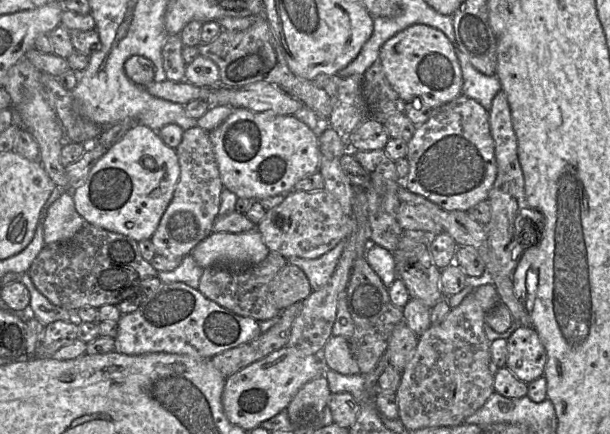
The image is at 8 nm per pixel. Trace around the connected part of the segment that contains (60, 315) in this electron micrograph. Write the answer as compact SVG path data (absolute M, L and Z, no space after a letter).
M28 273L19 276L22 284L26 286L30 294L30 304L22 311L30 313L30 316L35 317L44 325L51 324L55 321L64 321L75 323L77 319L72 315L73 312L68 312L64 308L52 304L43 294L41 294L34 286L31 277Z

